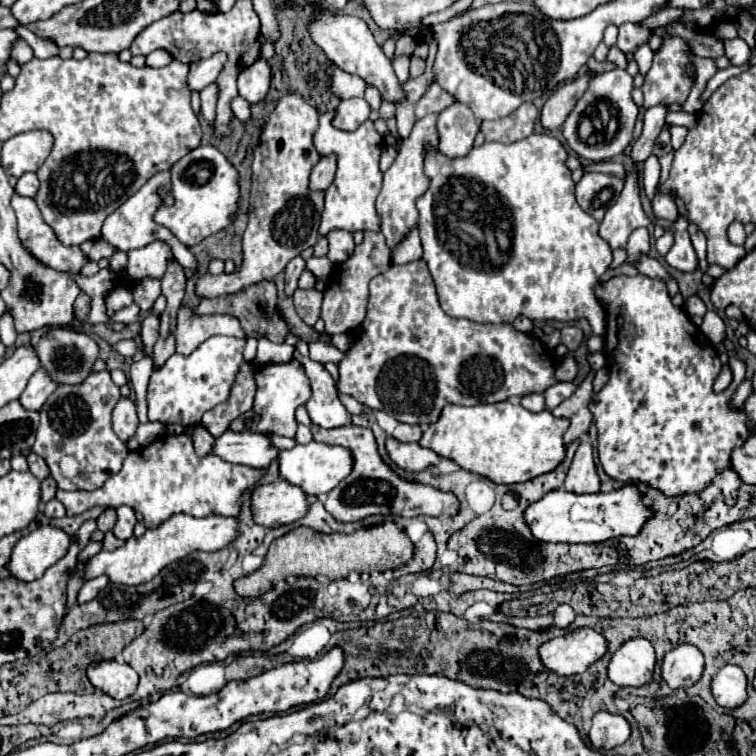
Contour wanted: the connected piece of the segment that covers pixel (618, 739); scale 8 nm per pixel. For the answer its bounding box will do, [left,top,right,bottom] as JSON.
[588,712,630,750]

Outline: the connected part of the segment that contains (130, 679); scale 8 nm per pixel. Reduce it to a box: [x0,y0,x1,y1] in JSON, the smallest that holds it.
[88,660,138,700]

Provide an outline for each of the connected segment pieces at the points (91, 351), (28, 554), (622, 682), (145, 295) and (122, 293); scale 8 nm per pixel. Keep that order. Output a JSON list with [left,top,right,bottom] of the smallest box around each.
[[36,328,98,384],[8,526,70,582],[608,638,656,688],[134,278,162,314],[106,286,132,312]]

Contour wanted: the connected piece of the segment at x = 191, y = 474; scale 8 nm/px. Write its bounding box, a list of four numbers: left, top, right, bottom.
[56,434,264,528]

